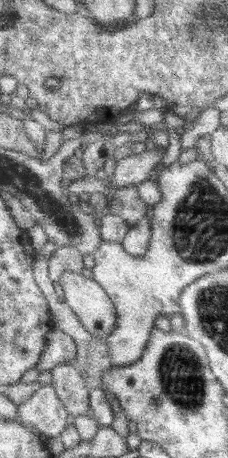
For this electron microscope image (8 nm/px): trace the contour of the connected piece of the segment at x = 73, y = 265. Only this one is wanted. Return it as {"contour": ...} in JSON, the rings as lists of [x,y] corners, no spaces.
{"contour":[[[57,246],[56,251],[49,257],[49,271],[55,289],[58,290],[60,301],[64,301],[65,290],[61,285],[65,272],[82,272],[84,270],[84,256],[73,246]]]}

